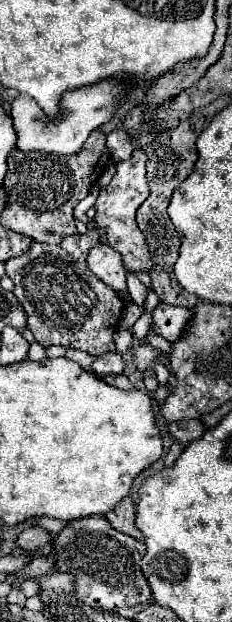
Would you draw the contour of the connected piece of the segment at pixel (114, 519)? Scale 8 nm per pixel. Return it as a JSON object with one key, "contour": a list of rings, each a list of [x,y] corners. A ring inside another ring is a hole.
{"contour":[[[125,497],[123,501],[119,501],[115,511],[111,511],[111,515],[105,515],[105,517],[113,529],[117,529],[137,541],[143,541],[143,533],[137,531],[137,527],[135,527],[135,503],[131,497]]]}

